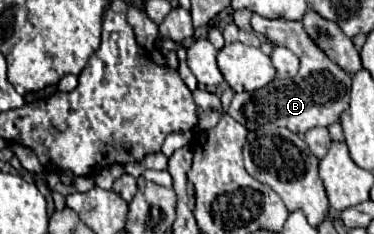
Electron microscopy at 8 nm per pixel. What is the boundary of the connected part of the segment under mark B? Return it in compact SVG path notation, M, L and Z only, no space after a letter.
M251 16L251 26L273 46L285 46L293 54L297 54L297 58L301 60L301 68L293 80L273 80L255 92L237 92L227 114L247 130L257 130L261 126L283 126L295 134L305 134L307 130L317 126L329 128L331 124L339 122L339 116L349 108L351 74L347 74L335 62L325 58L325 54L321 54L317 44L305 34L301 22L281 22L281 18L267 20L261 16Z

